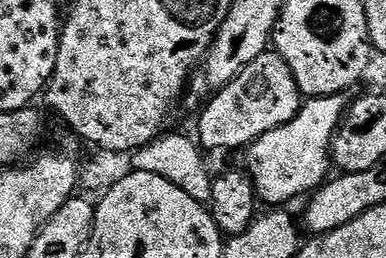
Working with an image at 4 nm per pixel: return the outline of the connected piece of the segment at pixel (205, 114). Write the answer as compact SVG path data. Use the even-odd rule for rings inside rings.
M270 49L263 52L251 65L247 65L238 75L223 88L216 92L217 95L201 111L201 120L197 123L197 131L201 134L199 143L206 152L209 151L237 151L254 143L263 133L271 133L271 129L279 129L290 123L301 112L303 96L287 61Z

